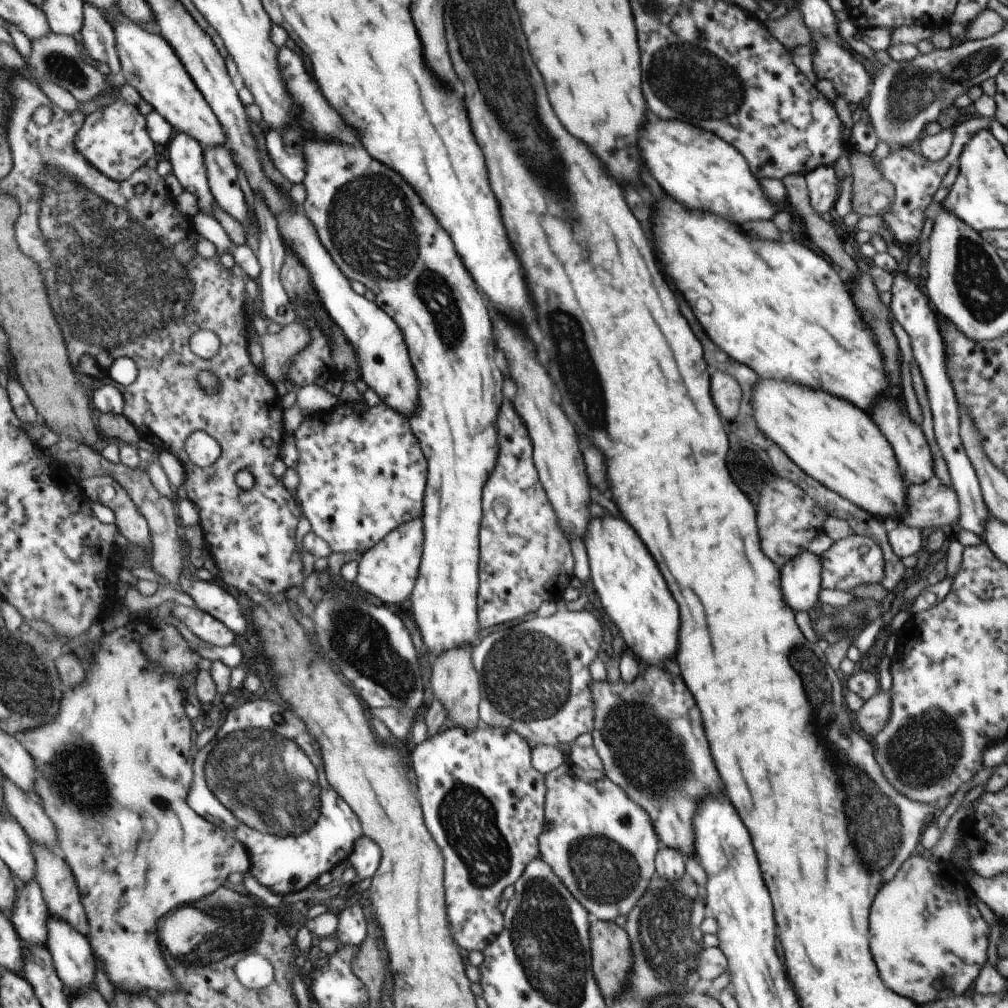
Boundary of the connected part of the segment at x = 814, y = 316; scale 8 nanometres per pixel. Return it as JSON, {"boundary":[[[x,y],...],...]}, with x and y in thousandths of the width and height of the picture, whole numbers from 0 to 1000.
{"boundary":[[[664,196],[650,206],[648,236],[652,240],[654,258],[660,262],[660,272],[668,278],[676,294],[682,296],[695,325],[723,355],[739,361],[753,375],[777,377],[801,385],[809,385],[811,381],[811,387],[838,395],[858,409],[876,393],[882,375],[876,367],[876,353],[866,331],[854,317],[826,264],[807,248],[785,237],[745,238],[737,234],[729,222],[695,208],[678,208]]]}

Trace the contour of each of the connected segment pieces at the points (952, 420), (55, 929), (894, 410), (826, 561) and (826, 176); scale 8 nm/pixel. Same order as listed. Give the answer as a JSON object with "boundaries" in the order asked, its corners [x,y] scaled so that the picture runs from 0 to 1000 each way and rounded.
{"boundaries":[[[[879,250],[869,251],[861,257],[861,260],[864,263],[870,264],[870,266],[874,266],[874,268],[879,268],[884,274],[888,272],[883,285],[883,310],[902,334],[905,354],[917,379],[920,399],[925,413],[928,438],[932,448],[934,448],[938,462],[939,462],[939,468],[941,468],[941,474],[943,474],[942,482],[948,487],[949,494],[952,497],[952,514],[947,519],[947,523],[965,528],[965,530],[973,533],[975,524],[977,524],[977,518],[979,518],[980,506],[977,504],[967,467],[953,440],[950,428],[950,401],[947,397],[945,385],[943,385],[943,379],[939,375],[938,349],[929,321],[929,313],[921,304],[920,294],[900,276],[897,271],[897,260],[890,260]]],[[[50,907],[47,913],[49,921],[49,933],[47,940],[51,943],[57,966],[61,969],[64,982],[68,986],[84,986],[93,980],[94,968],[96,968],[96,958],[94,958],[94,946],[89,937],[88,929],[80,927],[74,923],[66,913],[61,913],[57,909]]],[[[882,391],[882,395],[878,395],[878,399],[874,399],[874,403],[866,407],[864,415],[866,419],[870,419],[870,423],[874,423],[874,427],[878,427],[878,435],[886,438],[886,446],[890,446],[890,454],[894,454],[894,466],[898,466],[898,474],[902,474],[904,480],[920,478],[926,470],[920,438],[914,431],[914,423],[904,421],[904,417],[900,415],[900,409],[896,407],[896,403],[890,401],[888,393]]],[[[843,529],[840,534],[825,538],[822,544],[813,550],[814,554],[814,583],[842,587],[854,579],[872,578],[876,573],[876,552],[872,542],[866,535]]],[[[813,165],[798,173],[805,206],[818,212],[828,202],[830,184],[833,183],[826,165]]]]}

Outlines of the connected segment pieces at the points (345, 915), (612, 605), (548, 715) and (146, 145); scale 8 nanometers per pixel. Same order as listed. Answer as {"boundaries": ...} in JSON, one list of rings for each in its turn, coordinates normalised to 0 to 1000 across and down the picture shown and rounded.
{"boundaries":[[[[355,892],[350,898],[342,900],[337,906],[336,921],[331,932],[337,938],[346,938],[355,939],[363,928],[363,915],[358,899],[360,893]]],[[[600,510],[596,514],[584,514],[577,536],[583,554],[587,586],[592,588],[600,611],[614,625],[620,637],[618,643],[627,647],[635,659],[656,663],[658,655],[670,651],[674,611],[672,599],[662,587],[648,554],[618,516]]],[[[559,594],[552,596],[552,605],[545,612],[531,612],[525,613],[525,615],[519,615],[514,618],[501,621],[499,625],[493,625],[487,627],[477,634],[477,637],[473,641],[468,641],[468,659],[472,663],[473,669],[476,670],[476,696],[475,696],[475,715],[476,717],[486,721],[497,721],[513,728],[517,729],[517,732],[521,732],[521,736],[524,737],[525,742],[531,742],[531,740],[553,740],[558,744],[567,738],[572,731],[576,728],[586,727],[588,724],[588,718],[590,717],[590,701],[587,695],[587,687],[584,687],[584,677],[586,677],[586,671],[584,671],[584,659],[586,655],[592,651],[592,643],[596,639],[596,619],[586,611],[586,607],[580,607],[580,604],[572,603],[564,597],[561,597]]],[[[118,98],[92,113],[85,114],[82,127],[75,135],[76,149],[96,167],[116,181],[128,179],[146,159],[154,155],[154,140],[148,133],[145,115],[137,104]]]]}

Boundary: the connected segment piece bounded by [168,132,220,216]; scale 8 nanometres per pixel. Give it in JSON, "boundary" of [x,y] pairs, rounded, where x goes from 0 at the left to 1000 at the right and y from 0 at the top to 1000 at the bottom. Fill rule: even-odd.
{"boundary":[[[182,131],[175,132],[167,145],[167,157],[172,164],[172,172],[178,177],[183,188],[195,194],[197,208],[205,214],[211,214],[211,204],[218,203],[209,190],[200,143]]]}

